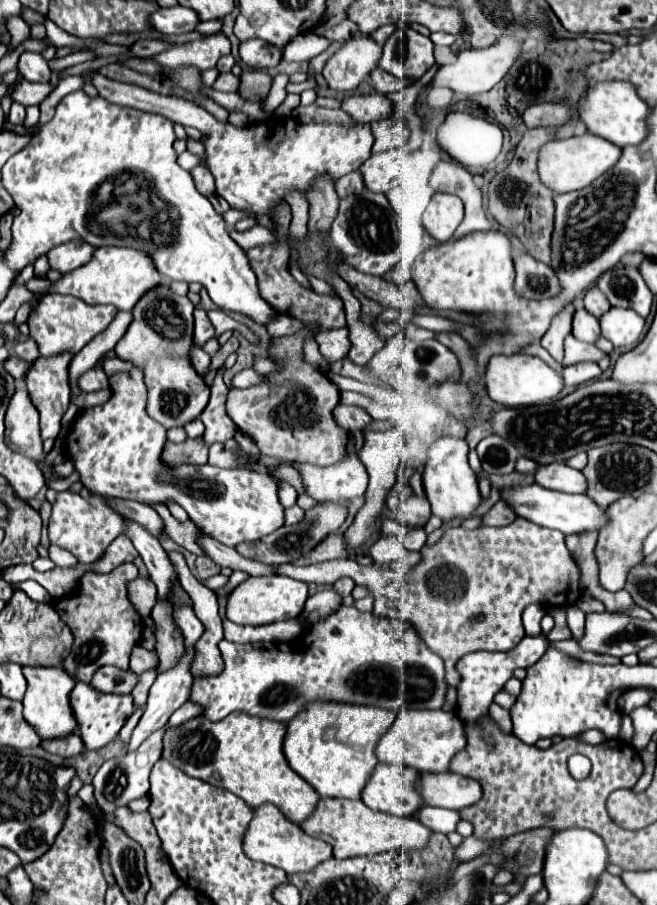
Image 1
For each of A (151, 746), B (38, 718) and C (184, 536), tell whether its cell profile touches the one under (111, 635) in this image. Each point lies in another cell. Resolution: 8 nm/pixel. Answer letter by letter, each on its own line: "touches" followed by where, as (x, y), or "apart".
A: apart
B: touches (68, 673)
C: apart

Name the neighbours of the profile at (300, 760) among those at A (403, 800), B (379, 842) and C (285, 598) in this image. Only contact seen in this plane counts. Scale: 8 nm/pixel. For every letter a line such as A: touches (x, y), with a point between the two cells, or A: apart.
A: touches (368, 780)
B: touches (341, 797)
C: apart

